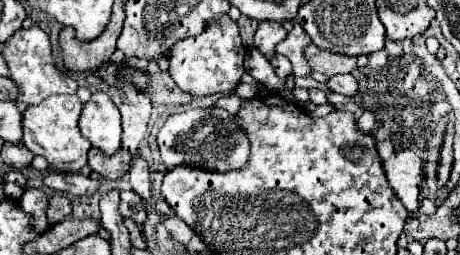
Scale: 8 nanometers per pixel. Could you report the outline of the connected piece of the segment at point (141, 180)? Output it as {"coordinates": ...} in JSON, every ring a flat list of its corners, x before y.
{"coordinates":[[135,158,131,170,129,170,129,176,131,176,131,188,145,200,149,202,151,200,151,180,149,180,149,168,147,168,147,162,141,160,141,158]]}

